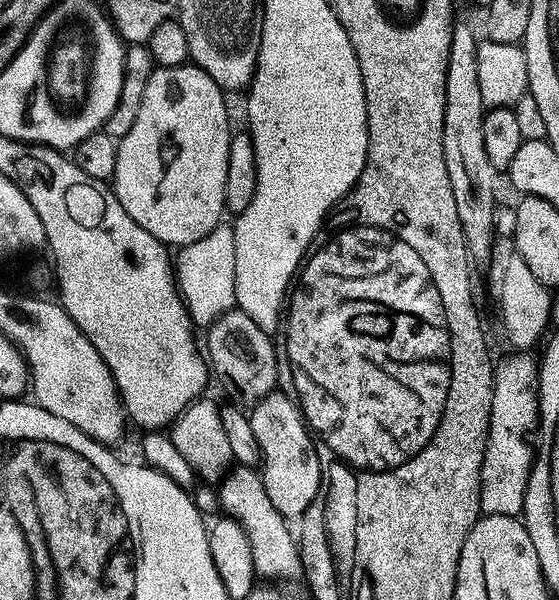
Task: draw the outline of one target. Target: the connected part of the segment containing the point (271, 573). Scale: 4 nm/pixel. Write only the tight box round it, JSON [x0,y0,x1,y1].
[219,465,303,583]

